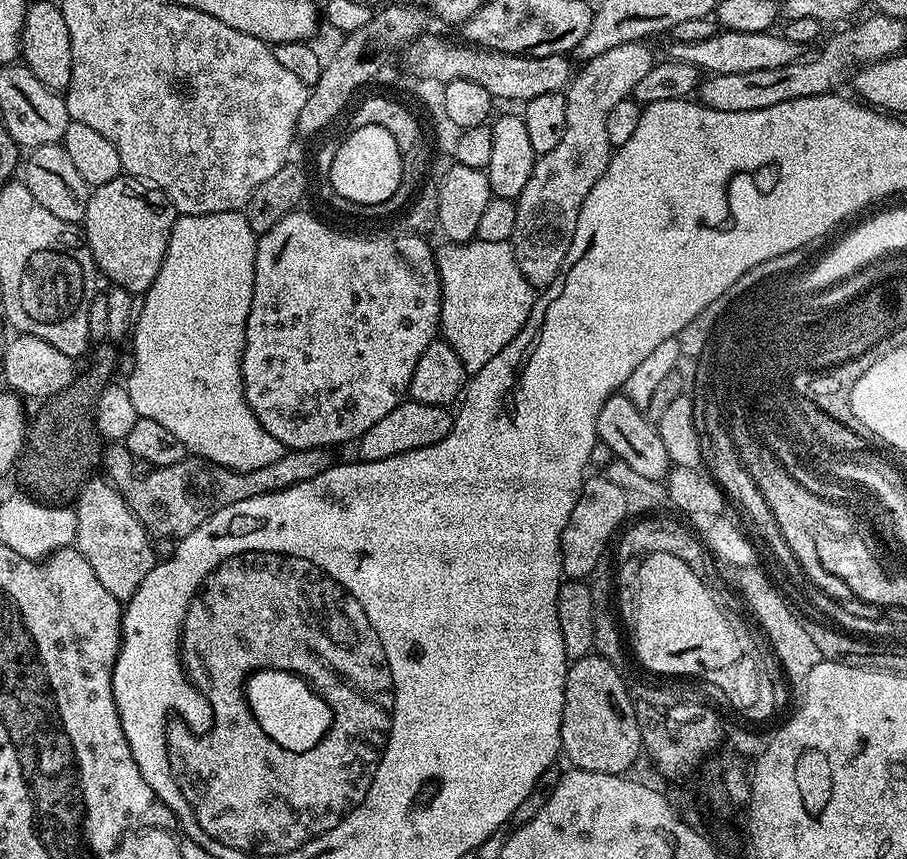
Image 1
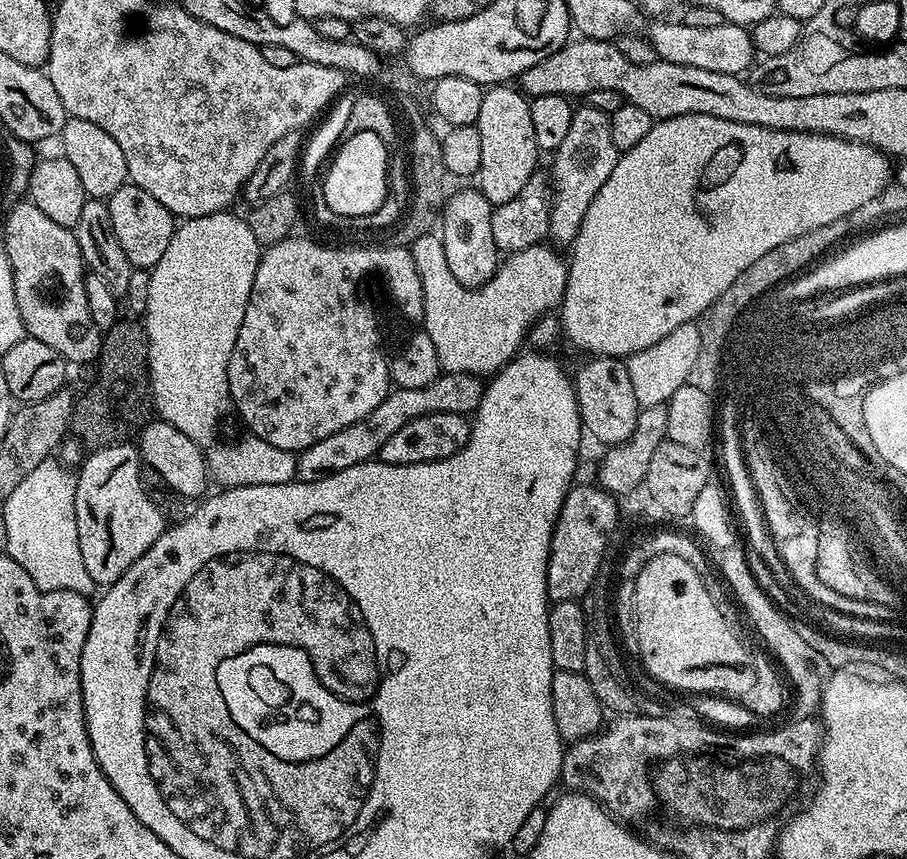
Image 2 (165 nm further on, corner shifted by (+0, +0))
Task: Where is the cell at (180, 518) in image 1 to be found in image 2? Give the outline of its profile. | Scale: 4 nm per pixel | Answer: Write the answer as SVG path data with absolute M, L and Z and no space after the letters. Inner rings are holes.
M444 372L437 380L430 382L430 386L418 386L418 390L393 387L388 396L382 398L382 403L370 414L366 414L366 418L338 430L338 434L330 434L330 438L314 442L314 446L299 453L296 456L296 480L318 482L318 478L338 474L338 470L350 470L350 466L365 464L367 460L379 457L382 446L386 446L388 439L402 430L406 422L414 422L414 418L447 412L475 413L485 389L485 381L479 376L450 372Z

